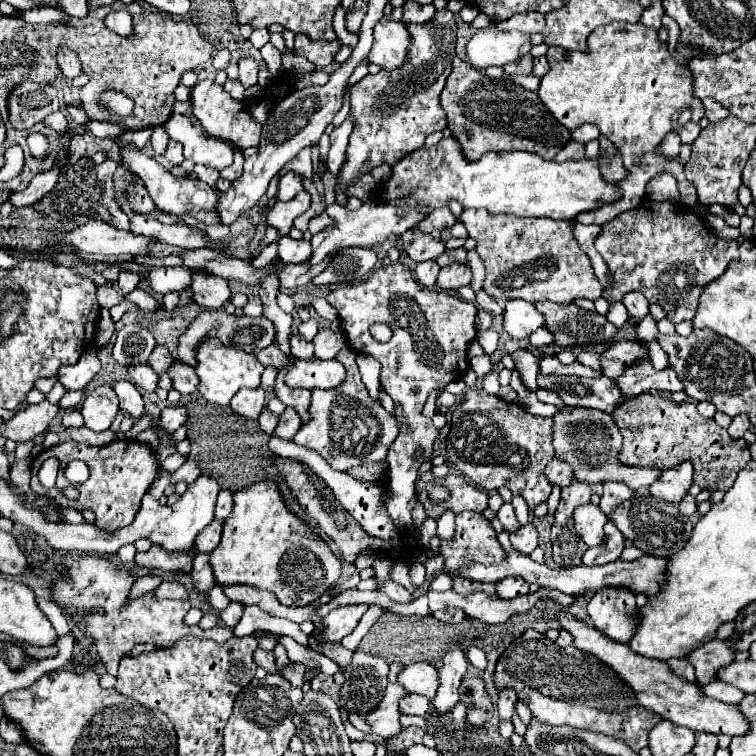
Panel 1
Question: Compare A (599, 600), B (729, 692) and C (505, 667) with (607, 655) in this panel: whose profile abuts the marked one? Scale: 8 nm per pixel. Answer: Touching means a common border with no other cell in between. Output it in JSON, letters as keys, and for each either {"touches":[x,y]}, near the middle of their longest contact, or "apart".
{"A":{"touches":[605,634]},"B":{"touches":[715,698]},"C":{"touches":[621,679]}}

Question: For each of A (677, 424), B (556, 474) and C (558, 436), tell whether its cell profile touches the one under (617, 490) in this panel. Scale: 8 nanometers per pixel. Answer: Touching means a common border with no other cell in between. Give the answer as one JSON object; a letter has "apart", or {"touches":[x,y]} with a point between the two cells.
{"A":"apart","B":"apart","C":{"touches":[621,482]}}

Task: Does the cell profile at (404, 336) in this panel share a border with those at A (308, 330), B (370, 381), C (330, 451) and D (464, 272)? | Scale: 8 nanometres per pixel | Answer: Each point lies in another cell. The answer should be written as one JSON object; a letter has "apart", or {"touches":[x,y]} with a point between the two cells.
{"A":"apart","B":{"touches":[375,360]},"C":{"touches":[395,439]},"D":{"touches":[445,291]}}

